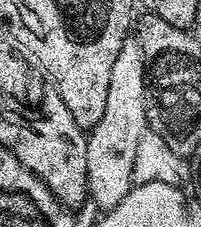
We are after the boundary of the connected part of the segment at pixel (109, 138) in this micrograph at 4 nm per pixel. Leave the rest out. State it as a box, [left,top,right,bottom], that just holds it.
[87,38,146,209]

